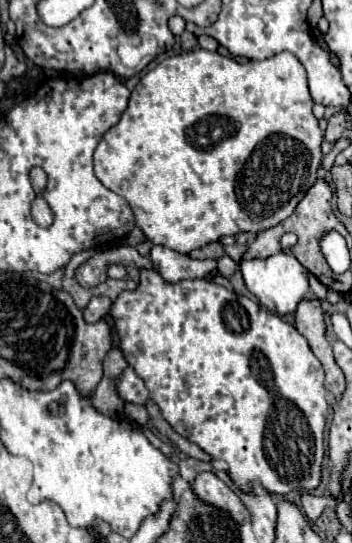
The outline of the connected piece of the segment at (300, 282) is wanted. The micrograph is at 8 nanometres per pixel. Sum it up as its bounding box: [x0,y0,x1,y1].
[240,253,308,315]

